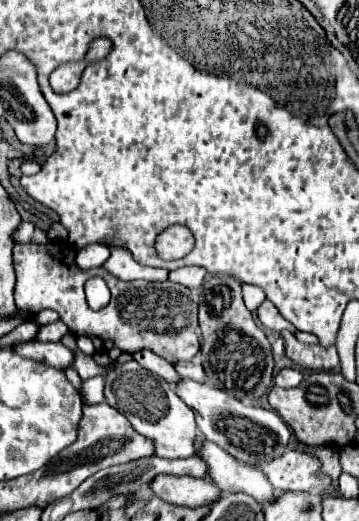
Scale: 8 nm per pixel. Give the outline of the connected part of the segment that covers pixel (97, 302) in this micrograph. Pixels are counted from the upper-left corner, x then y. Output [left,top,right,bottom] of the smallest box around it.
[85,277,111,311]

